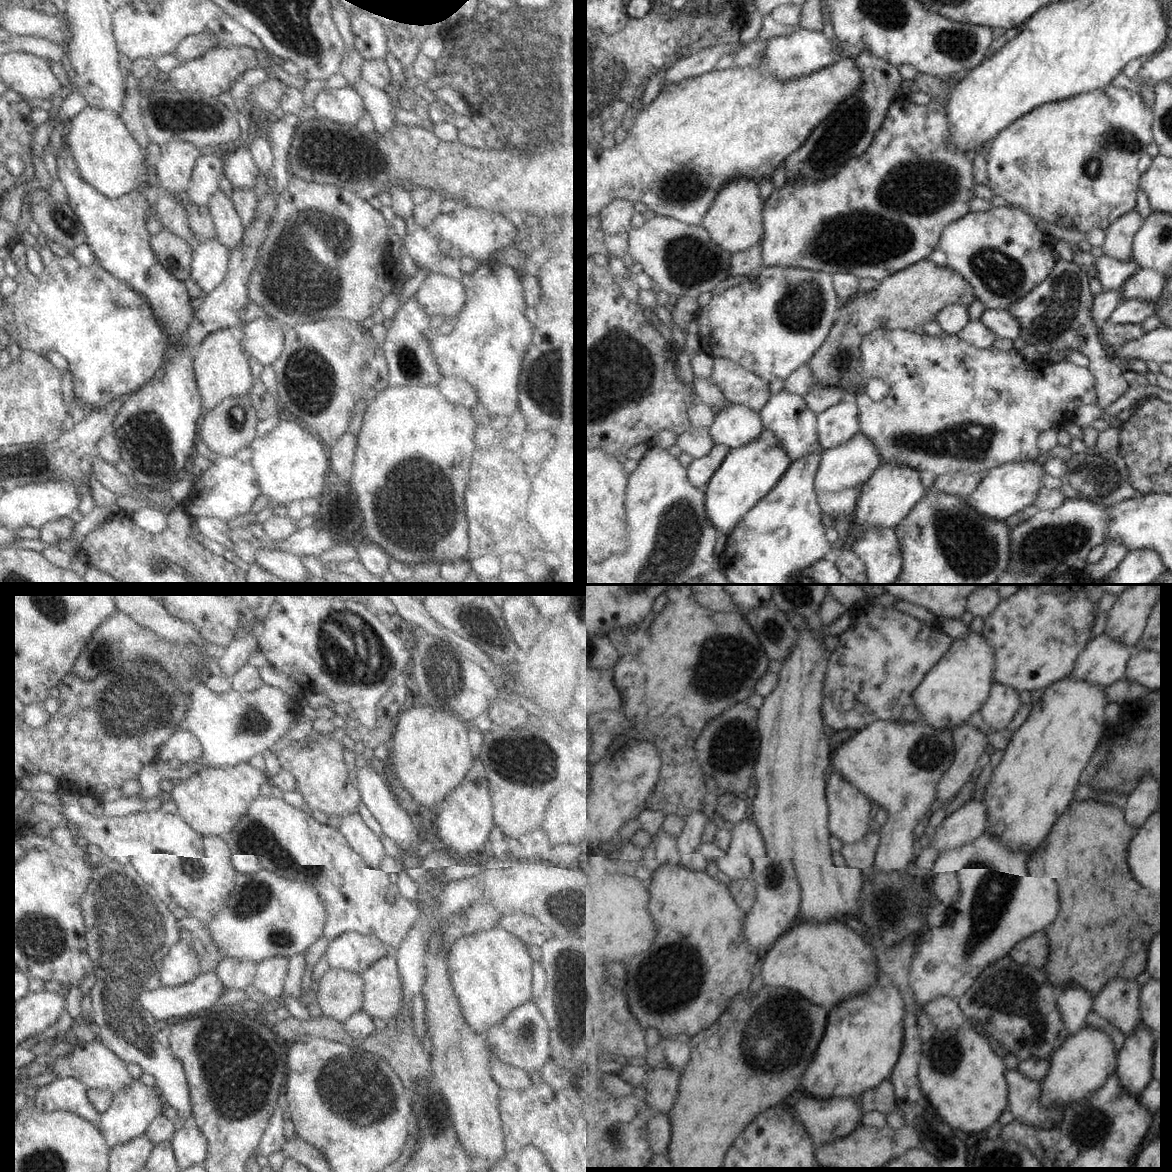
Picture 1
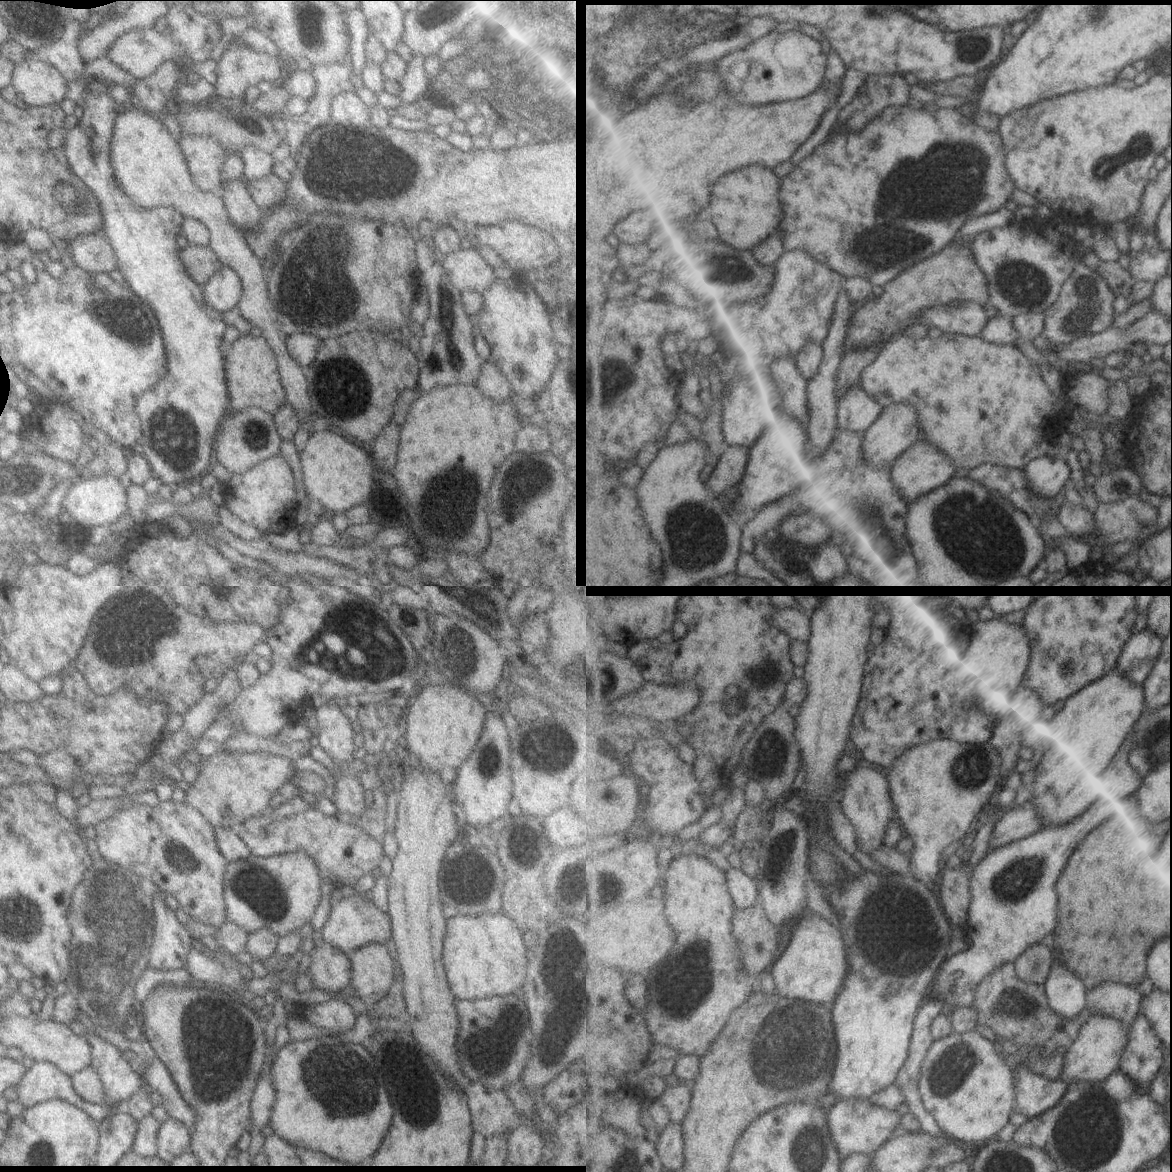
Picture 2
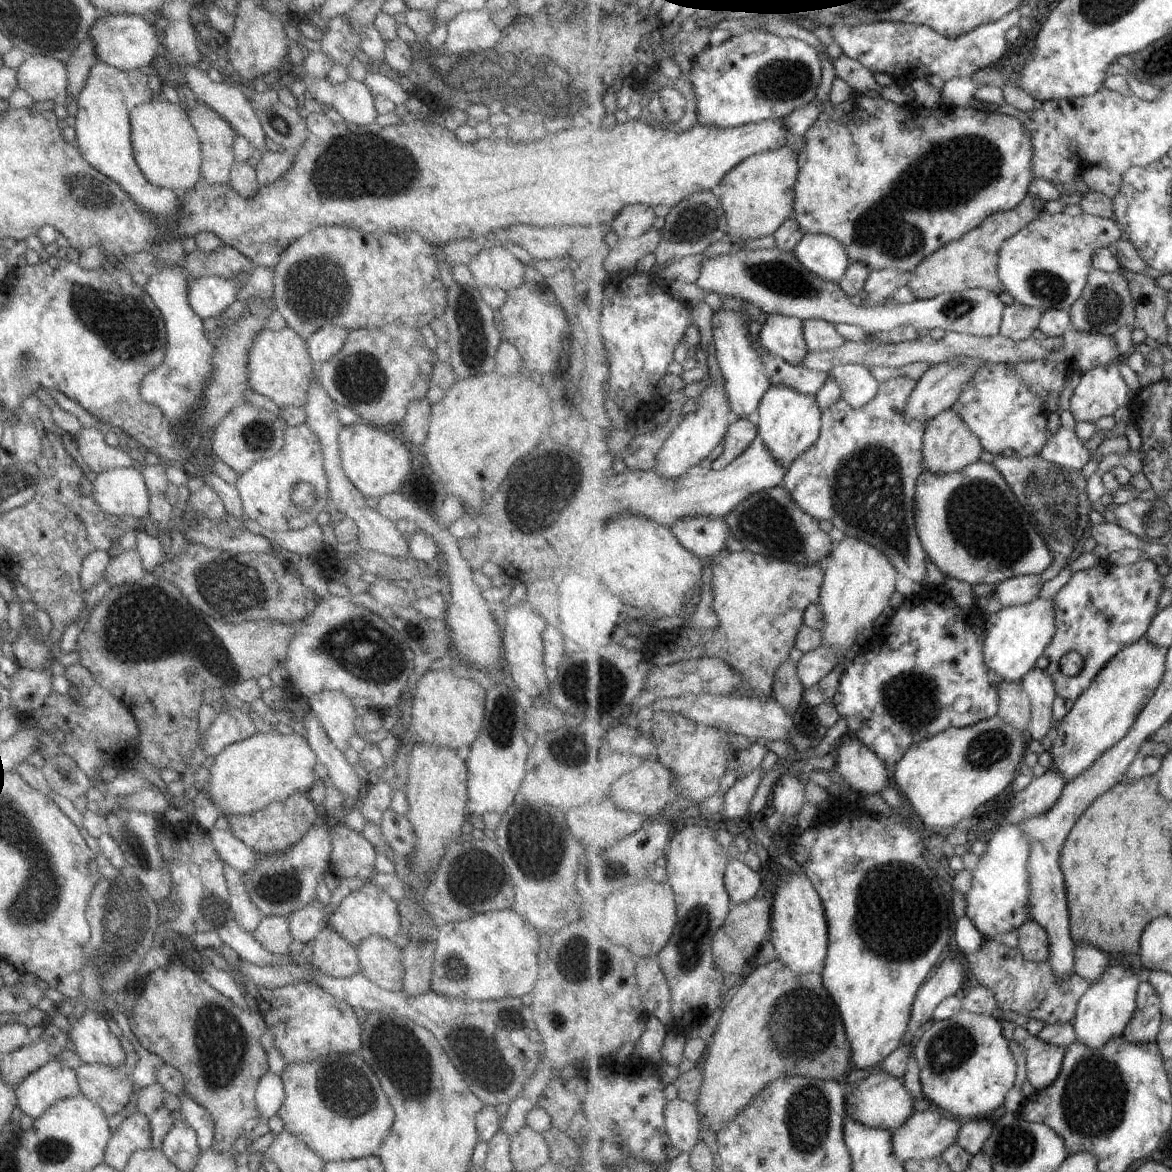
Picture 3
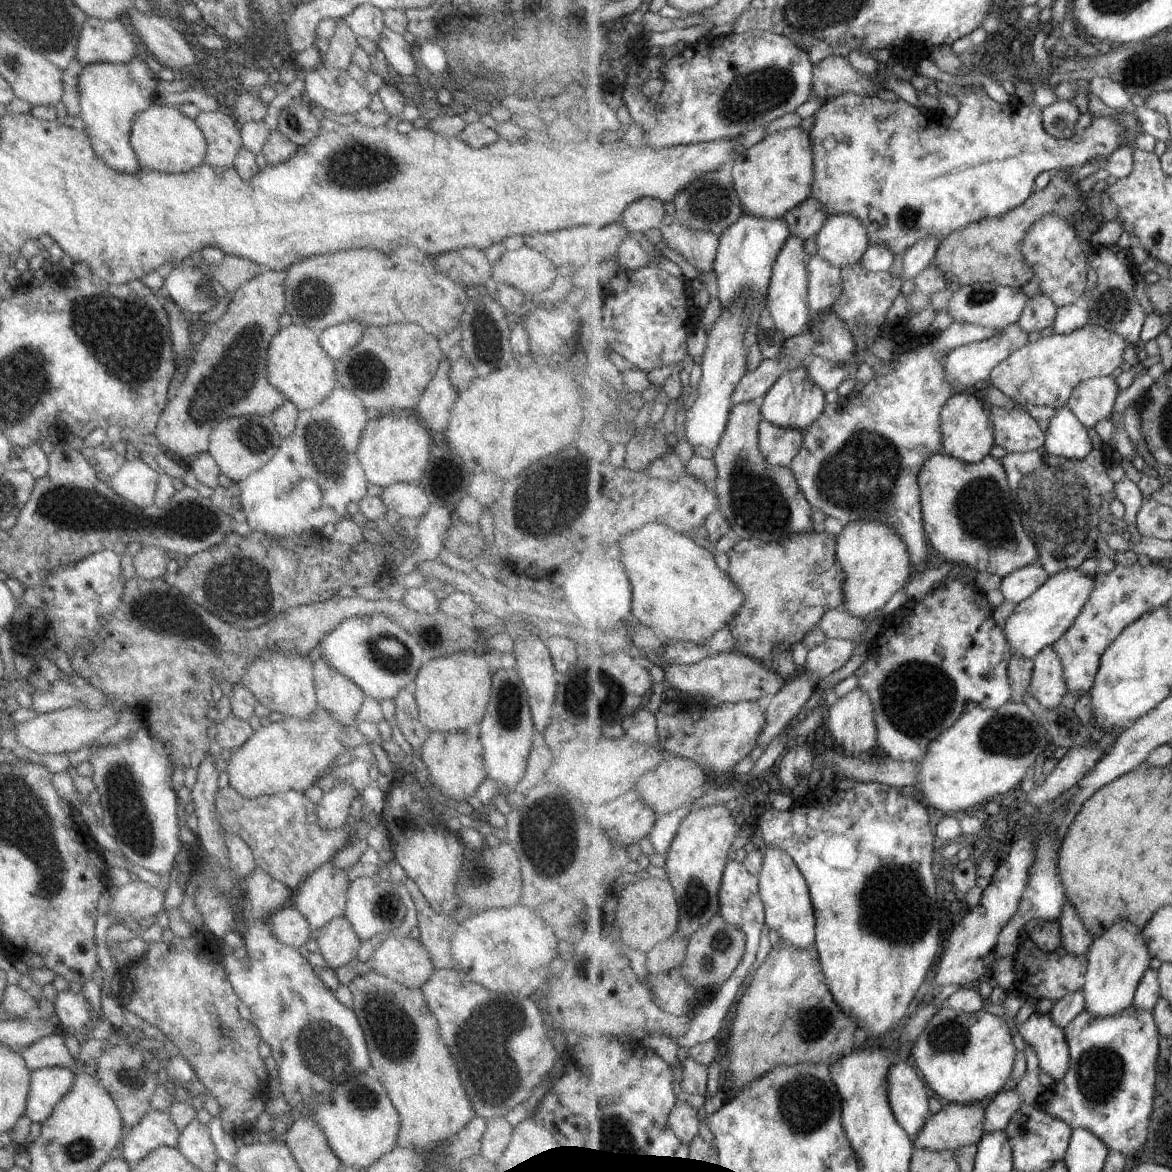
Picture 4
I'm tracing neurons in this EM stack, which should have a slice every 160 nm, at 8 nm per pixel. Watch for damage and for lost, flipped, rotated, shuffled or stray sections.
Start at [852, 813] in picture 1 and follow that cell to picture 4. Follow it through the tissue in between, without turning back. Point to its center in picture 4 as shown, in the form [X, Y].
[852, 722]

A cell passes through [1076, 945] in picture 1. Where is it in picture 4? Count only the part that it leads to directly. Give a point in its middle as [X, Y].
[1124, 859]

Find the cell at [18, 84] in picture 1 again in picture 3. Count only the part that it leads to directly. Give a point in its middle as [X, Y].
[41, 78]

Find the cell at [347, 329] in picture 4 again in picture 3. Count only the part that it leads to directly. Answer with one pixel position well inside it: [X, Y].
[321, 346]

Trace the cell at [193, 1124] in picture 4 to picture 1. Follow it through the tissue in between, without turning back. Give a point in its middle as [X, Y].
[188, 1147]

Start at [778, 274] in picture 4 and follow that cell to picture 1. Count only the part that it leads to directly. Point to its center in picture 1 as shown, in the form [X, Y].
[789, 417]

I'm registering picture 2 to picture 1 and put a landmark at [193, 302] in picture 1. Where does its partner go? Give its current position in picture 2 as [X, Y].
[212, 312]

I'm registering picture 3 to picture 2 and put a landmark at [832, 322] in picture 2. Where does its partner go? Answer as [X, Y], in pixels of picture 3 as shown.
[837, 322]

